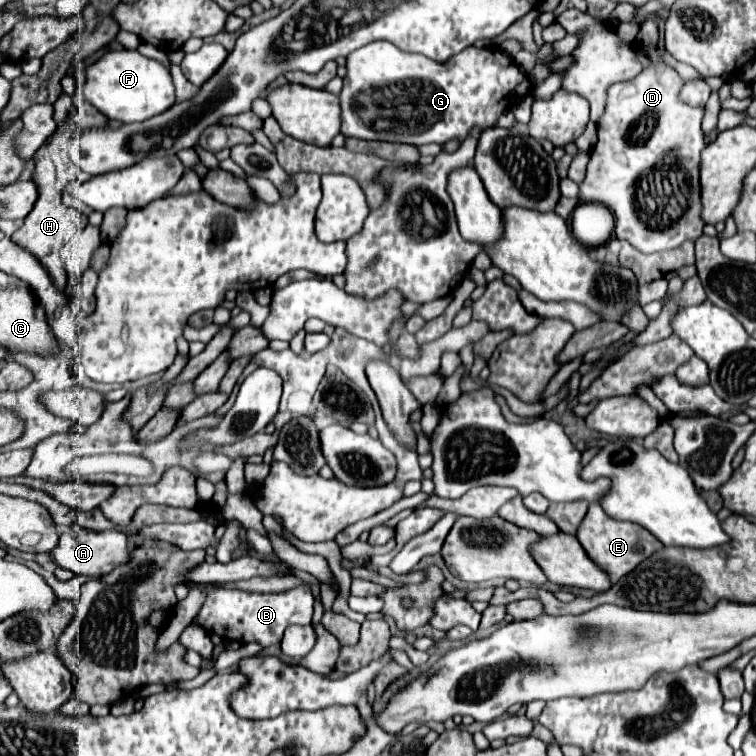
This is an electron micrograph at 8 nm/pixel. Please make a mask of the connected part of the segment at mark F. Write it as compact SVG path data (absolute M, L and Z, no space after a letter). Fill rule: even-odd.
M138 50L106 52L88 66L84 61L79 61L74 77L78 71L86 76L86 82L78 94L108 120L118 120L122 124L144 122L156 114L162 114L174 104L174 84L170 72L160 62L142 56Z

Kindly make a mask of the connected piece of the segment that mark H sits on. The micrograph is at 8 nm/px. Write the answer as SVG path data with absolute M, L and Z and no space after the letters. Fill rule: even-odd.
M70 116L68 120L58 128L58 132L54 132L48 142L36 152L36 174L34 180L38 182L38 190L40 196L32 208L32 212L24 218L24 224L12 234L12 242L22 246L26 252L34 254L34 258L38 258L38 262L42 262L42 266L46 268L46 272L50 274L52 282L56 282L58 288L66 288L66 270L60 258L60 248L64 246L64 242L78 230L82 230L86 226L86 216L80 214L74 208L62 206L62 190L66 188L68 180L62 176L64 174L64 164L73 164L78 160L80 154L80 135L72 137L74 130L70 124Z

